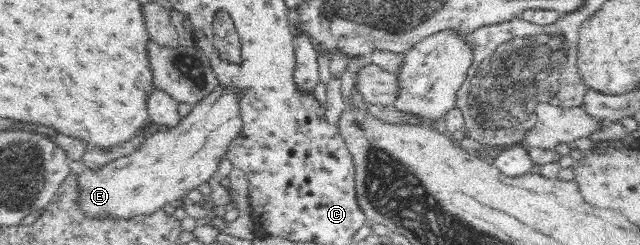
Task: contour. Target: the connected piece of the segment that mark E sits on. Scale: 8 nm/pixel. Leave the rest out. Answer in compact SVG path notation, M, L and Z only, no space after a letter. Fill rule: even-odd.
M218 86L214 94L196 104L192 112L180 120L180 126L151 132L132 154L118 157L102 168L82 170L75 176L79 188L79 209L92 220L130 220L157 214L158 210L163 210L168 204L180 205L186 194L195 193L200 184L212 177L220 161L226 157L230 141L240 132L238 97L237 90Z

